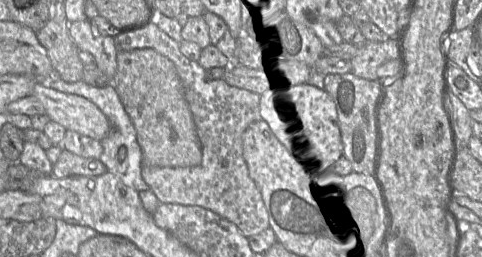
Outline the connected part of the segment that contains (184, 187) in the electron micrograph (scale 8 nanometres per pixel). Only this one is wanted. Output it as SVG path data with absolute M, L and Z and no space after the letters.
M152 21L138 30L120 33L114 38L114 41L117 52L149 48L154 49L173 62L196 124L197 135L202 146L202 161L200 165L194 167L142 166L142 178L159 202L193 205L209 209L233 222L247 238L259 234L270 227L268 212L261 192L249 175L248 166L243 155L244 132L252 123L262 120L260 115L260 94L231 86L224 79L209 79L207 70L198 61L189 60L181 52L180 44Z

